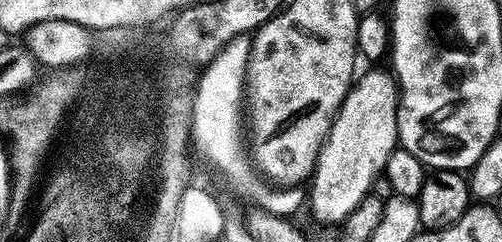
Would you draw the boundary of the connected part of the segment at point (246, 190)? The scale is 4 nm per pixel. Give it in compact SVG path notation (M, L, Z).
M242 34L237 36L234 42L225 44L210 63L202 68L194 84L196 100L193 104L190 138L193 140L194 150L199 150L211 161L212 165L231 182L231 187L237 194L252 199L256 208L265 210L269 214L291 217L302 203L304 206L304 192L302 195L299 192L302 190L299 189L276 189L264 182L245 154L245 145L242 145L239 137L250 52L251 44L248 36Z

